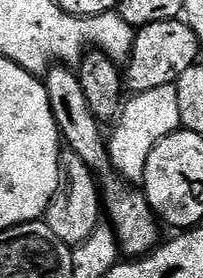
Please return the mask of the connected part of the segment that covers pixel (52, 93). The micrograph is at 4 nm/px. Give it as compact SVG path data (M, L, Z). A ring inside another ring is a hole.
M53 66L44 73L43 83L62 141L67 145L68 151L79 154L79 158L83 158L83 162L93 171L94 176L99 178L103 212L107 217L108 227L112 228L117 235L118 249L124 255L126 252L126 257L129 258L148 256L154 248L158 247L162 239L158 218L147 202L144 191L117 175L109 160L106 133L101 133L102 121L97 120L95 114L91 114L91 106L87 106L87 98L83 95L81 79L72 67Z

